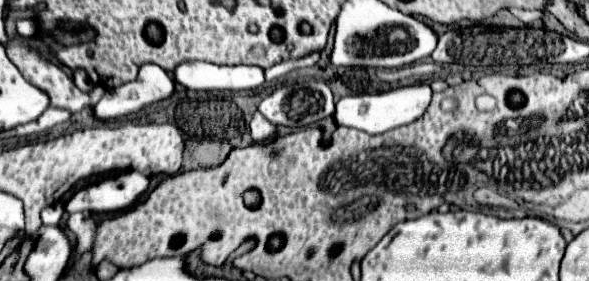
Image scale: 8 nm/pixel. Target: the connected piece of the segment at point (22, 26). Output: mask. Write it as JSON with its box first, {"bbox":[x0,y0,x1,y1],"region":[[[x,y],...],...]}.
{"bbox":[16,19,39,39],"region":[[[21,19],[16,23],[18,33],[22,37],[33,39],[39,34],[39,23],[36,19]]]}

